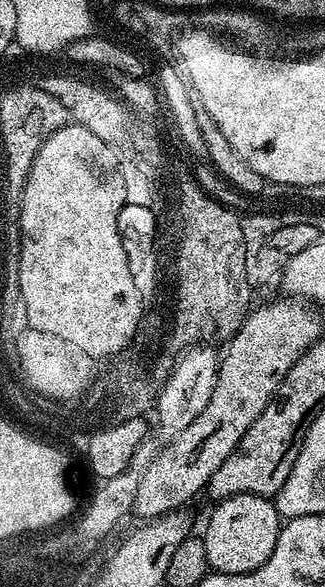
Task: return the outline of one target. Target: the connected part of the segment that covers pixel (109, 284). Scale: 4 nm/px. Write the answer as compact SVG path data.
M69 124L42 142L26 177L19 211L22 236L19 266L24 304L30 309L30 321L38 329L62 333L62 337L70 337L69 343L82 345L89 353L118 349L138 321L136 294L134 288L128 287L126 257L122 257L122 245L118 245L118 233L114 233L118 205L122 205L122 177L114 169L110 149L98 137L90 137L86 129L74 129Z

